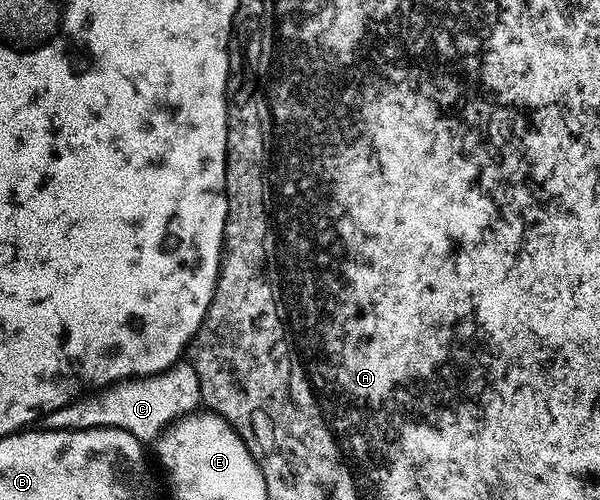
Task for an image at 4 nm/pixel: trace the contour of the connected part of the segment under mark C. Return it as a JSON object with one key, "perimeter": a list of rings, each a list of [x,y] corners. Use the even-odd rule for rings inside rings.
{"perimeter":[[[181,360],[160,374],[147,374],[145,378],[125,378],[123,382],[114,382],[103,390],[89,393],[71,402],[69,406],[43,415],[42,422],[49,430],[118,428],[130,432],[139,442],[152,444],[172,423],[193,413],[200,405],[198,372],[192,367],[191,361]]]}

